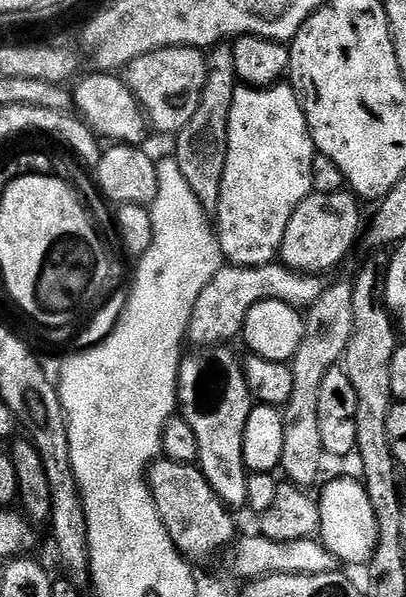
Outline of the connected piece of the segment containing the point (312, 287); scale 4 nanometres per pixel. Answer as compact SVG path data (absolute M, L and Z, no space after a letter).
M283 264L266 266L221 265L220 270L202 288L188 320L186 338L196 346L215 346L231 343L231 338L241 333L248 310L262 300L278 300L290 304L295 310L310 307L323 294L326 282L314 274L302 274Z

